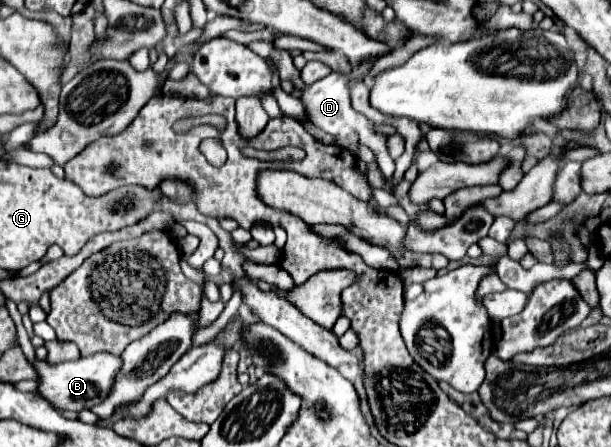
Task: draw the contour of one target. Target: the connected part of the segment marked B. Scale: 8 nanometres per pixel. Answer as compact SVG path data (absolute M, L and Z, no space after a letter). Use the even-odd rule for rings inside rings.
M22 324L18 326L18 330L20 330L18 332L18 340L20 340L22 350L26 352L26 356L30 356L30 360L34 360L34 366L38 368L38 374L42 376L38 392L52 406L64 408L64 410L72 410L72 412L80 412L84 408L100 404L110 394L110 390L114 386L114 380L116 380L116 374L122 368L122 358L120 356L110 354L110 352L96 352L92 356L84 356L84 358L72 360L72 362L62 362L62 364L50 366L50 364L42 362L42 360L36 360L34 346L30 344L30 338L28 338L28 334L26 334L26 330L24 330Z

